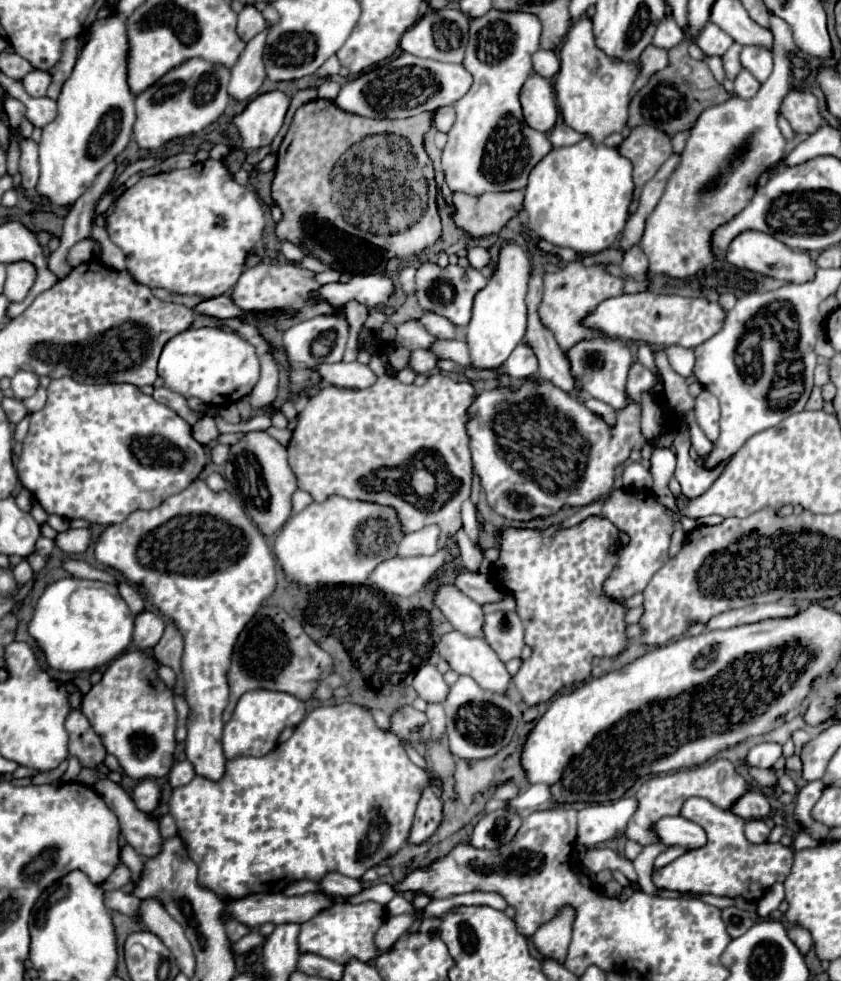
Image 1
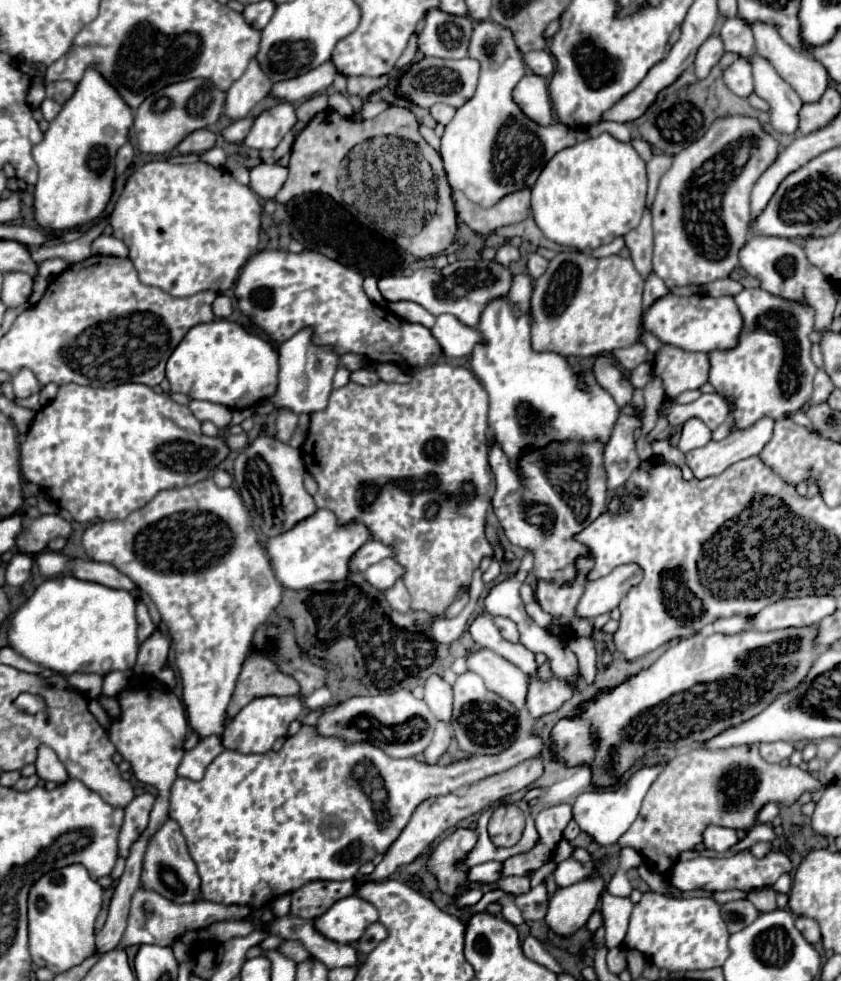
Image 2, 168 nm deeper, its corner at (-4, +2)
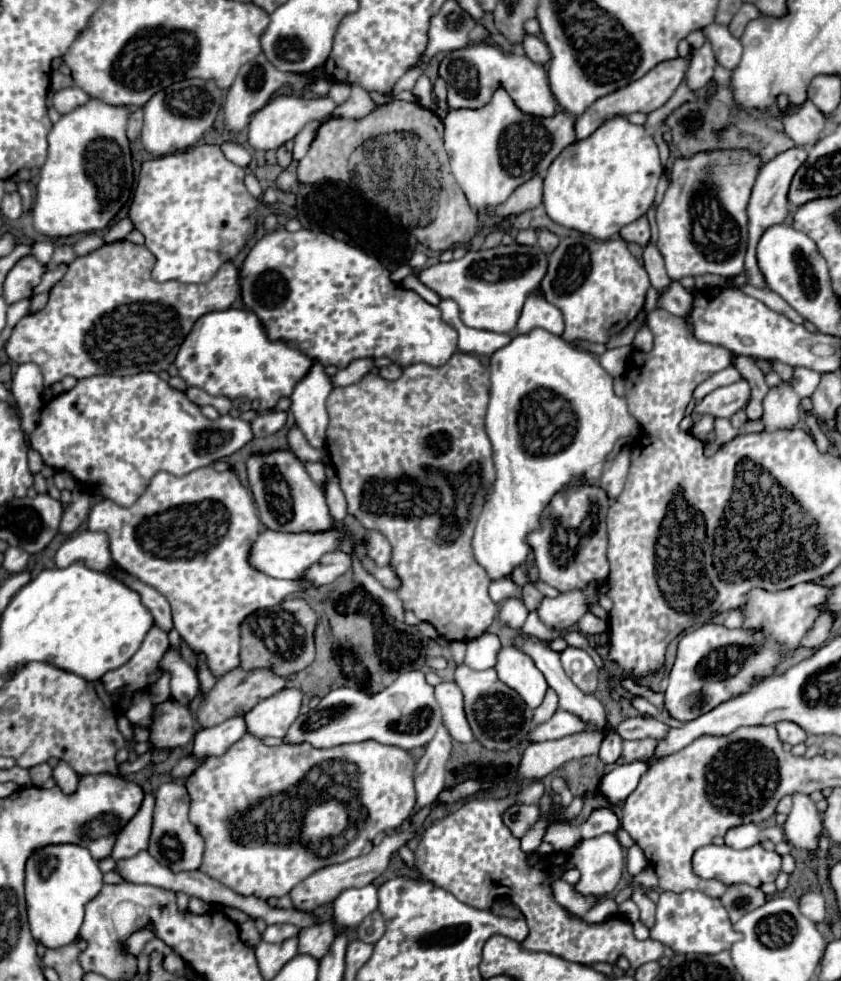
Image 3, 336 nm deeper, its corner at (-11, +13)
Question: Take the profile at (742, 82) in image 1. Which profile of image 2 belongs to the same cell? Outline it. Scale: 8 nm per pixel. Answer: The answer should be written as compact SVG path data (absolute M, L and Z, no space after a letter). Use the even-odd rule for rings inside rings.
M738 58L726 72L724 72L724 82L728 88L738 94L738 96L750 96L754 92L752 84L752 66L746 58Z

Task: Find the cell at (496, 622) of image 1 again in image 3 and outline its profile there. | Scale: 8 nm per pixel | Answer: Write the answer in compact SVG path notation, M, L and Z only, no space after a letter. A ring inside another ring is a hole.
M507 599L507 601L503 601L503 605L499 609L501 625L507 625L511 629L521 629L527 615L529 615L529 611L523 605L523 601L519 601L519 599Z

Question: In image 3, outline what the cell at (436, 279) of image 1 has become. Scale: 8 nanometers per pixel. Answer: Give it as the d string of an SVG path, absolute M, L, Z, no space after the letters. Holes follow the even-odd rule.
M499 245L493 249L485 251L469 251L463 259L459 261L449 261L449 263L435 263L427 267L425 271L419 273L419 279L439 293L441 299L453 299L459 305L461 319L465 325L473 329L483 329L483 331L495 331L495 333L511 333L517 327L517 321L521 317L523 303L529 295L539 295L541 293L541 281L547 273L547 255L541 251L539 245Z

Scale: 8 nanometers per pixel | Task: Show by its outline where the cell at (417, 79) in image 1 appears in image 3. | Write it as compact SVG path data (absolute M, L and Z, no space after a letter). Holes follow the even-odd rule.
M467 45L453 51L441 61L439 75L447 83L447 107L457 109L481 109L485 107L493 93L503 87L515 101L515 105L535 117L551 117L555 113L555 97L549 89L547 71L543 65L535 65L531 59L515 53L503 53L501 47L493 45Z

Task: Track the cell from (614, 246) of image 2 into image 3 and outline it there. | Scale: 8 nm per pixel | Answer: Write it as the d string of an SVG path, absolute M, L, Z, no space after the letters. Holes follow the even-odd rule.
M643 215L643 217L639 217L637 221L625 225L625 227L621 229L621 237L623 237L627 243L631 241L631 243L637 243L637 245L641 245L641 247L647 247L649 239L651 239L651 231L649 231L649 221L647 221L647 217Z

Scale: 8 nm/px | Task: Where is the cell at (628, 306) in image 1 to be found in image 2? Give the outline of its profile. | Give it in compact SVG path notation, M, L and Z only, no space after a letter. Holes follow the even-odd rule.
M666 294L642 312L642 326L664 344L690 352L712 352L712 350L726 350L736 346L742 320L732 296L712 298L702 294L694 294L694 296Z

